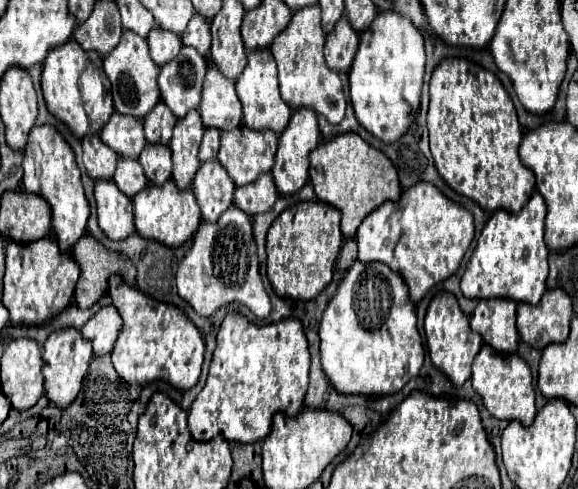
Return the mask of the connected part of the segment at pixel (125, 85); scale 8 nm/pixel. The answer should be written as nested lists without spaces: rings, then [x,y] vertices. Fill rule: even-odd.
[[[124,31],[120,45],[116,45],[116,49],[112,49],[112,53],[108,53],[104,57],[104,73],[108,75],[108,79],[112,83],[114,109],[118,113],[142,119],[160,101],[160,91],[158,91],[158,83],[156,83],[158,71],[160,71],[160,67],[150,59],[146,39],[132,31]]]

